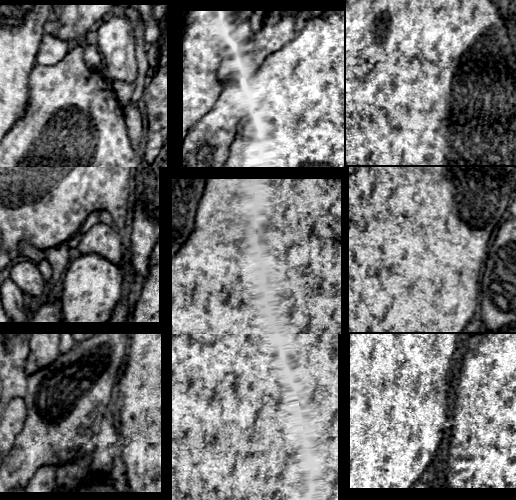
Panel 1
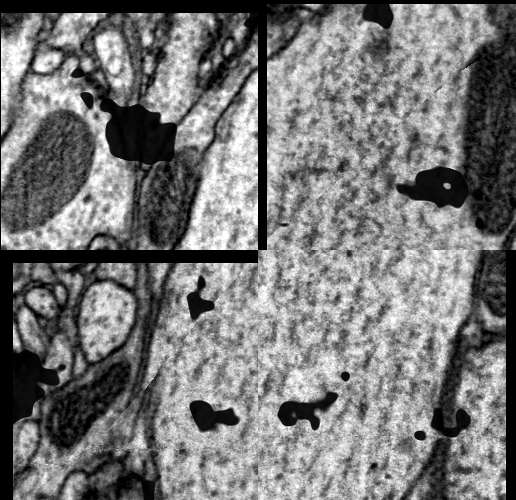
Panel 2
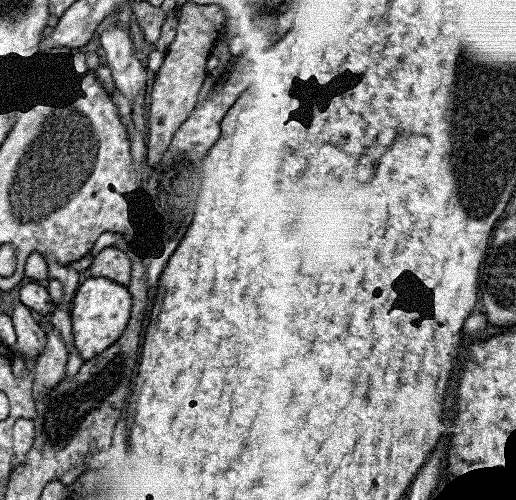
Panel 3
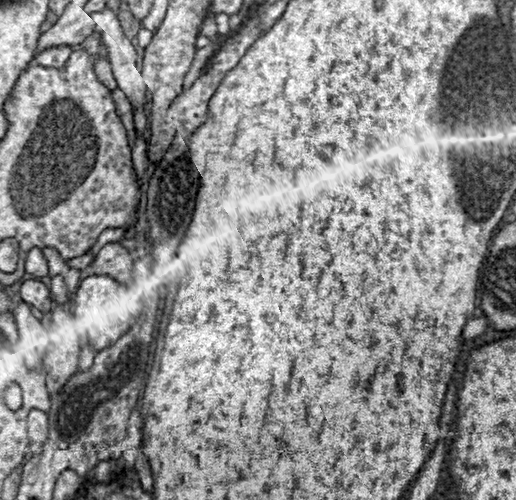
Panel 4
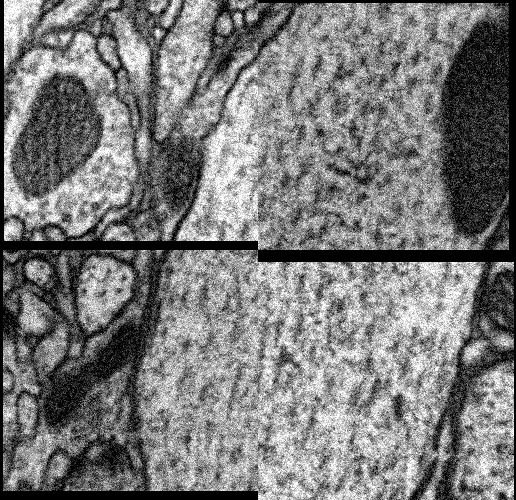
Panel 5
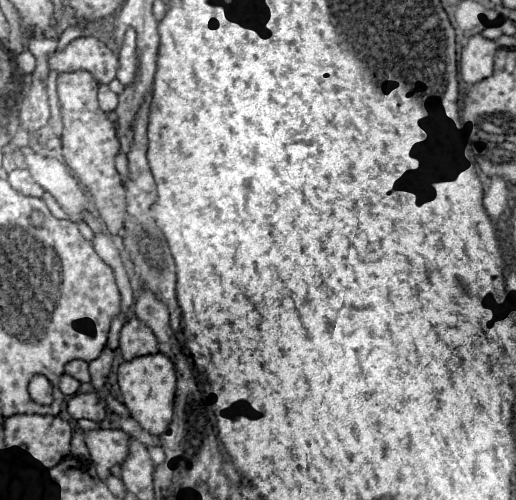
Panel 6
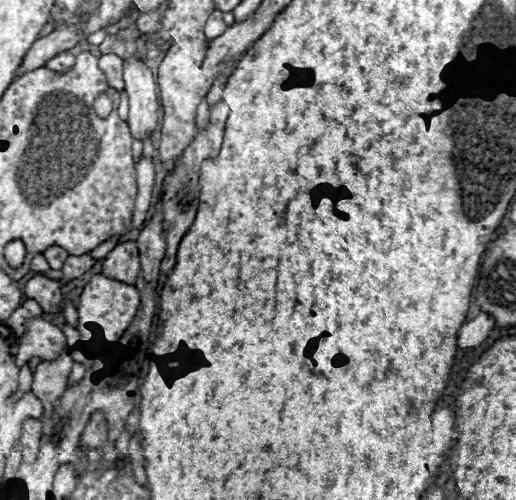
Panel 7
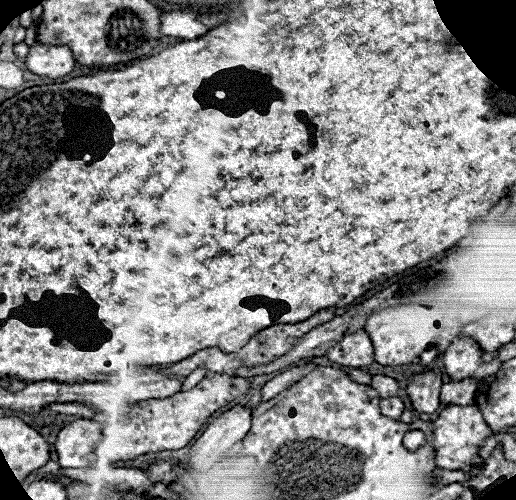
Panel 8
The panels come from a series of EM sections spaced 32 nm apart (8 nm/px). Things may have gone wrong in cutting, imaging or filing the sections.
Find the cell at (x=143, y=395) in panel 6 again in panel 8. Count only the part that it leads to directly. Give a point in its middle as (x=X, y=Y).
(x=399, y=335)

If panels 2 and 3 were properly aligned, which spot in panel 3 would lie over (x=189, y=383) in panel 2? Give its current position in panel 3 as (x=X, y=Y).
(x=166, y=394)

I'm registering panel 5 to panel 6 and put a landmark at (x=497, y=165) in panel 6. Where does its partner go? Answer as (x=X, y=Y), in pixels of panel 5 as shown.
(x=494, y=325)

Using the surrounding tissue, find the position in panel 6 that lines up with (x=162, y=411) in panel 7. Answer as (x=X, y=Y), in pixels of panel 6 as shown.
(x=250, y=444)

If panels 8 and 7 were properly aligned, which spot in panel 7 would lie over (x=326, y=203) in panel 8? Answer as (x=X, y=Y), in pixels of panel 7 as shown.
(x=254, y=337)

